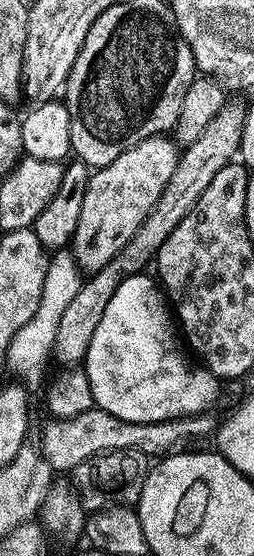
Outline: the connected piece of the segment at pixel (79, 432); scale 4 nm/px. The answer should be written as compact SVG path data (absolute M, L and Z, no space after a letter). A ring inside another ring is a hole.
M92 407L81 415L72 417L56 417L48 420L43 429L43 438L38 448L51 465L52 470L67 469L73 471L90 457L98 453L109 453L113 449L136 449L148 458L158 458L172 452L174 441L183 441L186 437L195 437L203 429L202 416L181 417L174 421L154 421L153 423L133 423L132 421L118 421L111 413ZM159 453L159 454L158 454ZM151 456L151 457L150 457Z

